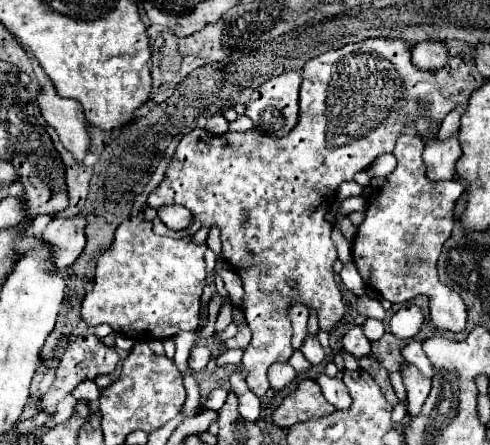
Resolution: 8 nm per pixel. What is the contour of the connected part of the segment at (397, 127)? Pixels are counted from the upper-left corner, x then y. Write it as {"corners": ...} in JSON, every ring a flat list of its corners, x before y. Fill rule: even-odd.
{"corners":[[370,38,306,62,300,86,300,120,288,136,268,138,256,130,228,130,222,136,212,136,204,128,196,128,180,140,164,172,164,180,152,190,146,204,160,208,176,202,186,206,202,224,218,226,222,256,242,278,244,316,252,330,252,342,244,350,242,366,246,370,246,384,256,396,264,396,270,388,266,378,268,368,274,362,288,362,294,352,290,346,292,324,288,318,288,310,294,304,314,308,322,332,332,332,346,312,332,270,332,262,338,258,336,246,330,240,332,224,326,220,336,188,352,180,356,172,366,170,376,156,392,152,406,120,416,122,418,134,426,140,436,134,442,118,450,110,452,102,438,92,434,72,422,72,412,66,408,44,392,38],[410,96,426,100,428,112,424,114,416,104,410,104]]}

